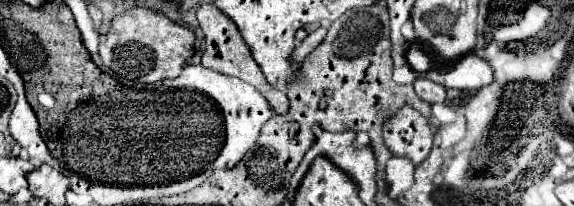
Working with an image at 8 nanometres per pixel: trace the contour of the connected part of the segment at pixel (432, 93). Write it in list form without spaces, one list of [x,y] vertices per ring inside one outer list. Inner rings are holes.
[[[417,78],[415,80],[415,92],[419,94],[421,100],[429,102],[429,104],[439,104],[445,102],[445,88],[427,80],[427,78]]]

